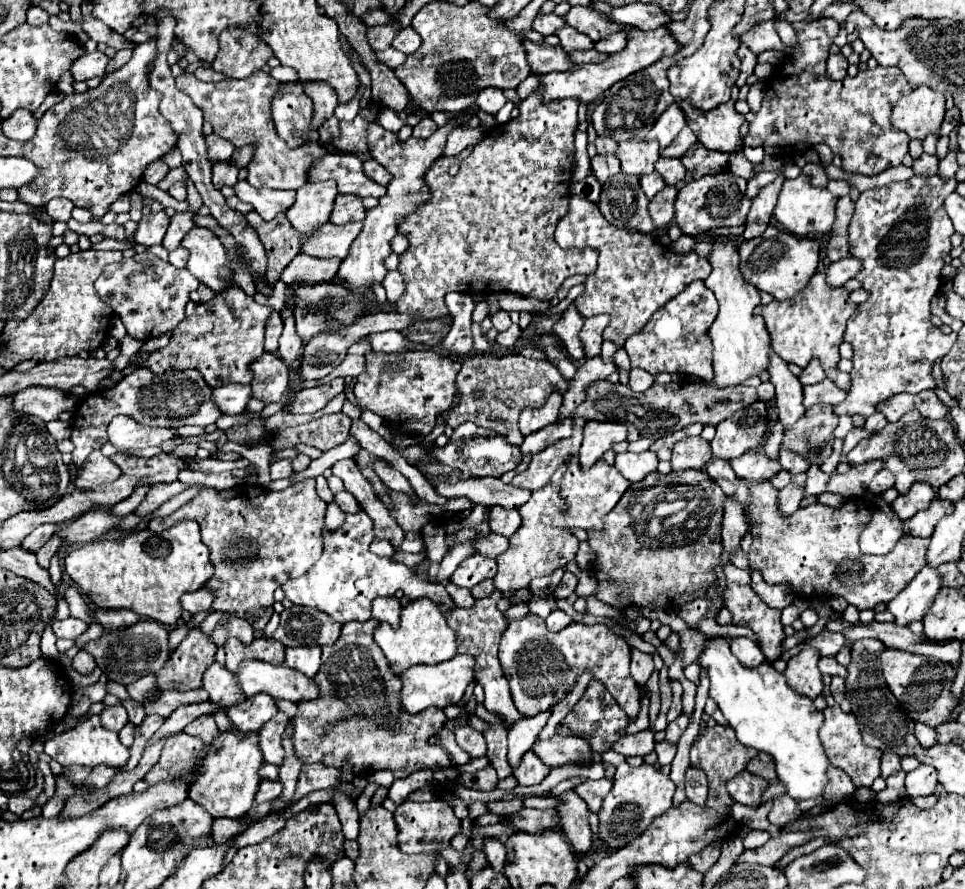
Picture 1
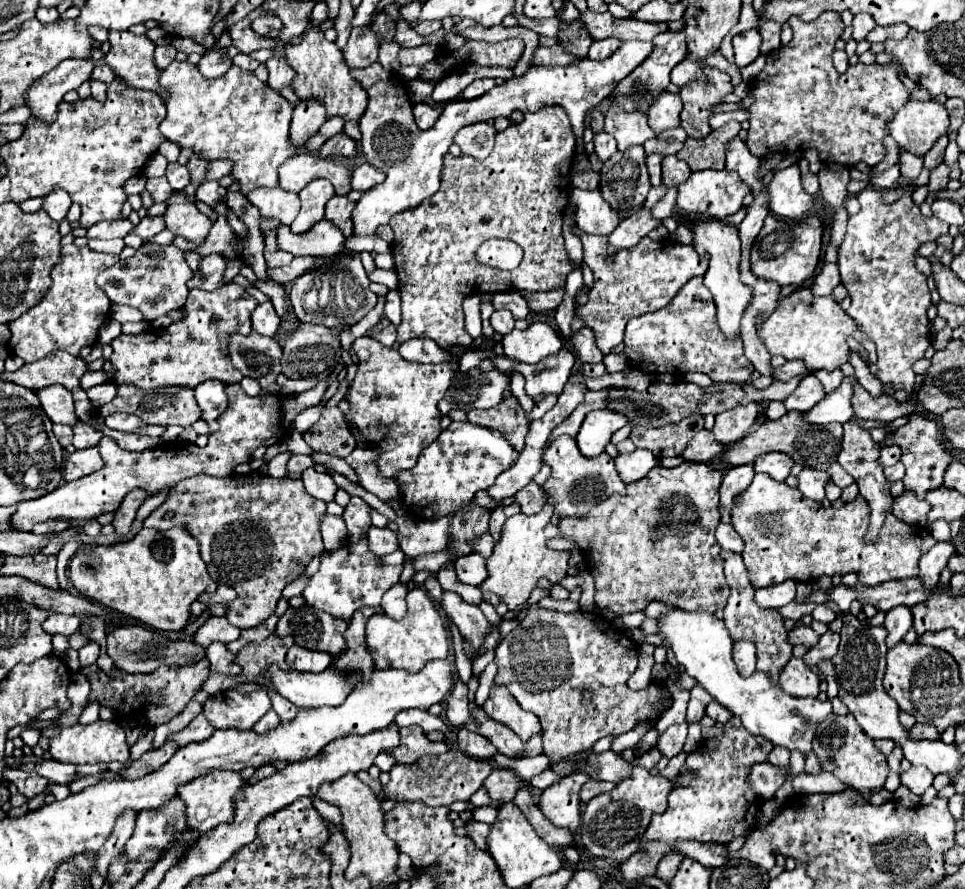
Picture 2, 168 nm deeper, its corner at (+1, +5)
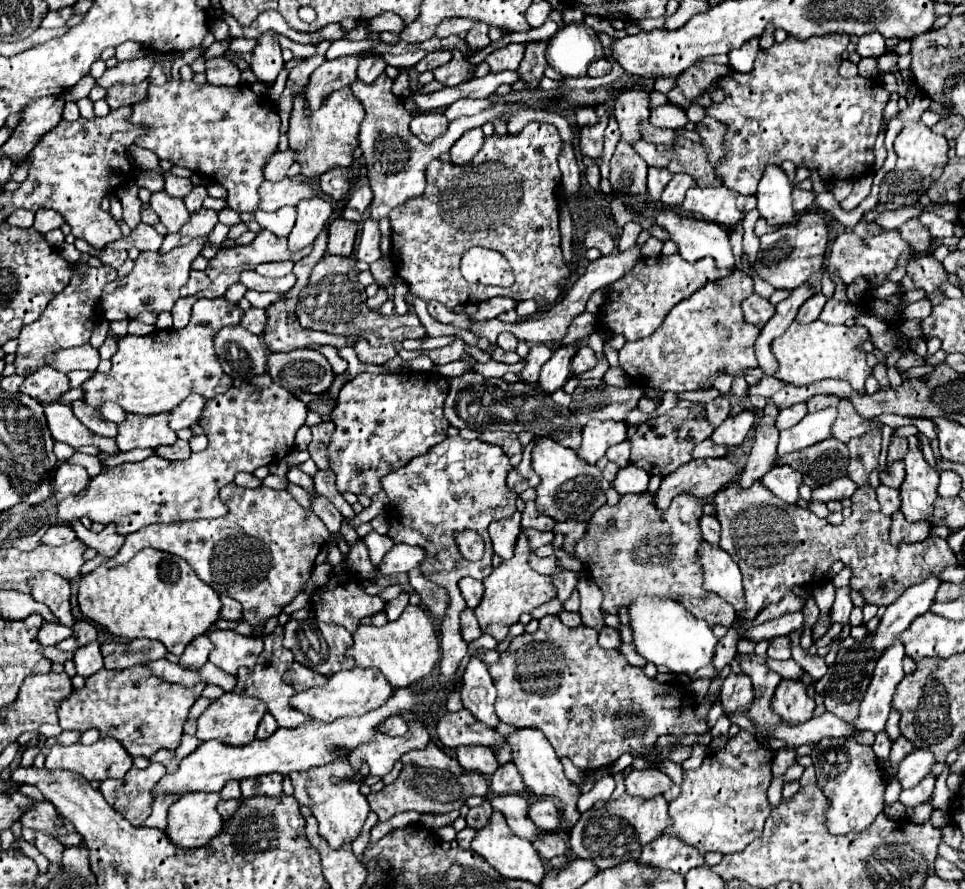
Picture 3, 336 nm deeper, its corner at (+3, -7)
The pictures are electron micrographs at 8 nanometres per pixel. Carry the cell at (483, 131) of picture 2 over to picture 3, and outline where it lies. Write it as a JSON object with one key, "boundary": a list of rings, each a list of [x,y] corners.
{"boundary":[[[481,128],[469,130],[449,150],[451,162],[453,164],[467,164],[467,162],[471,162],[471,158],[481,150],[481,146],[483,146],[483,132],[481,132]]]}

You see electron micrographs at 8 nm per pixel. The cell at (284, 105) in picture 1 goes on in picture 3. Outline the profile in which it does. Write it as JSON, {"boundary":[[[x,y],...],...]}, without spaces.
{"boundary":[[[273,30],[259,34],[257,46],[253,48],[251,70],[263,82],[273,82],[277,78],[277,74],[283,70],[281,48],[279,48],[277,34]]]}

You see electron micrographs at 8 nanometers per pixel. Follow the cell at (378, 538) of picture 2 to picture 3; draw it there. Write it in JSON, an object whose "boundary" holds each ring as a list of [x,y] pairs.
{"boundary":[[[369,532],[367,536],[363,536],[363,544],[367,546],[369,550],[369,558],[371,562],[377,566],[379,560],[385,556],[385,552],[391,550],[391,546],[395,544],[389,536],[383,536],[383,534],[377,534],[377,532]]]}

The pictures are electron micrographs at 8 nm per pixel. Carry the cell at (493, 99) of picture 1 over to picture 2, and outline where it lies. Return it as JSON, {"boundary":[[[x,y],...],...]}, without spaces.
{"boundary":[[[493,78],[475,80],[475,82],[471,82],[471,84],[463,90],[461,96],[463,96],[465,100],[473,100],[473,98],[479,98],[479,96],[483,96],[485,92],[489,92],[493,86],[495,86],[495,80],[493,80]]]}

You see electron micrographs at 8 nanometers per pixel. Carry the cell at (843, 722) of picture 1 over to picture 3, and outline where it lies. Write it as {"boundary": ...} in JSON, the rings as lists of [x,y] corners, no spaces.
{"boundary":[[[823,738],[811,752],[813,766],[817,772],[817,786],[829,800],[829,808],[825,812],[825,826],[831,834],[847,834],[859,832],[871,826],[877,814],[883,810],[883,794],[885,782],[883,774],[877,766],[877,758],[871,746],[855,742],[855,738]]]}

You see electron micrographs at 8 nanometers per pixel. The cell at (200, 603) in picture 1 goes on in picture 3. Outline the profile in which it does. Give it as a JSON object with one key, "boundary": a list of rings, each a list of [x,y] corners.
{"boundary":[[[223,596],[223,612],[221,612],[221,618],[223,620],[239,620],[241,618],[241,608],[239,608],[239,602],[229,598],[229,596]]]}

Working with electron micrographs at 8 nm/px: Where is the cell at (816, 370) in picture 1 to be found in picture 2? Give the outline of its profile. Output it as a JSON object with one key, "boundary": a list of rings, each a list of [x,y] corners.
{"boundary":[[[797,360],[797,362],[787,362],[787,364],[783,364],[781,368],[777,368],[777,378],[779,380],[783,380],[783,382],[787,382],[787,380],[791,380],[791,378],[795,378],[795,376],[801,376],[801,374],[811,374],[811,370],[805,366],[805,362],[801,362],[801,360]]]}

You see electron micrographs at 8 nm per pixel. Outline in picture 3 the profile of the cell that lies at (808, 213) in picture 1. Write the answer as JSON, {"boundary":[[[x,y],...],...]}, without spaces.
{"boundary":[[[765,166],[763,178],[757,188],[757,210],[761,218],[767,220],[769,226],[789,224],[795,218],[795,210],[791,206],[791,192],[789,180],[779,166]]]}

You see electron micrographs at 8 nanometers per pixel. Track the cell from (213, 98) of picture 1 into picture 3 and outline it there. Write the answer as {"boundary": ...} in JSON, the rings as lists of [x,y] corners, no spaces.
{"boundary":[[[165,82],[161,86],[151,84],[147,98],[133,106],[131,124],[149,128],[145,136],[135,140],[137,146],[155,152],[159,158],[169,160],[175,166],[187,168],[195,174],[217,180],[229,192],[227,204],[237,212],[255,212],[259,206],[257,188],[263,182],[263,164],[267,158],[277,152],[279,146],[279,116],[273,104],[267,98],[257,96],[247,84],[237,86],[213,86],[213,84],[195,84],[195,82]]]}

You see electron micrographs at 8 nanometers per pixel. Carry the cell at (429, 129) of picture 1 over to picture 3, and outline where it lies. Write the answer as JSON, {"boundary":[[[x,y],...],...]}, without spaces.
{"boundary":[[[427,112],[417,114],[411,120],[411,132],[425,144],[431,144],[435,138],[443,136],[447,132],[449,120],[441,112]]]}

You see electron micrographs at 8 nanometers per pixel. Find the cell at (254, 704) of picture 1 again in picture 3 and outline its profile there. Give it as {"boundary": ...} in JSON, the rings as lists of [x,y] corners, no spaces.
{"boundary":[[[223,694],[217,698],[197,720],[197,738],[201,742],[205,740],[219,740],[229,746],[245,746],[255,740],[255,730],[259,720],[267,714],[267,708],[263,700],[251,698],[251,696],[239,696],[239,694]]]}

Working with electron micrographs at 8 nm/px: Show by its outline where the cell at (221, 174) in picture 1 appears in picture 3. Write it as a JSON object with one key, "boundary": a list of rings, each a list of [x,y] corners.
{"boundary":[[[201,208],[201,212],[197,212],[197,214],[193,214],[193,216],[189,218],[189,222],[183,226],[183,230],[165,236],[159,254],[165,254],[165,252],[173,250],[175,246],[183,246],[183,244],[191,242],[193,238],[207,236],[207,234],[215,228],[215,224],[217,224],[217,212],[215,212],[215,210],[205,210],[205,208]]]}

